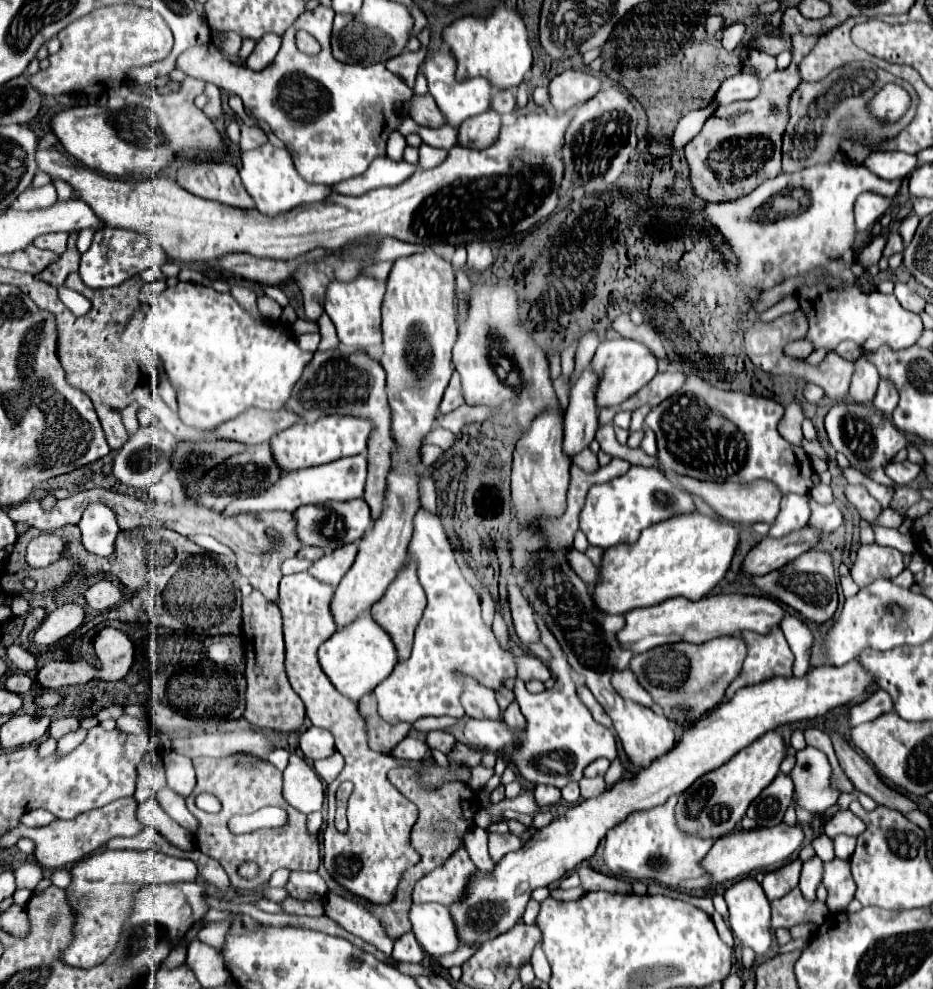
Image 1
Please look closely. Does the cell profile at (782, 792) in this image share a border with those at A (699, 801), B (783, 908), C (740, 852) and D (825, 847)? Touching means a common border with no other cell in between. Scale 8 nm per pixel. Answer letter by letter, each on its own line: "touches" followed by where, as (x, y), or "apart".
A: touches (760, 792)
B: apart
C: touches (771, 826)
D: apart

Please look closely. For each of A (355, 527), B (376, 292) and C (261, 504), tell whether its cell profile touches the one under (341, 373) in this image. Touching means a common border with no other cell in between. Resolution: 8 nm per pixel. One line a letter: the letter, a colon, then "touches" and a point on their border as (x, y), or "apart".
A: touches (369, 508)
B: touches (351, 352)
C: touches (366, 474)

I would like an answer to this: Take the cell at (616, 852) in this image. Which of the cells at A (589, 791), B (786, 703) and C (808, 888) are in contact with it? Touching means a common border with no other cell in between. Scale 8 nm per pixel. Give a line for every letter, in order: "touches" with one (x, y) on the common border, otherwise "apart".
A: apart
B: touches (638, 810)
C: apart

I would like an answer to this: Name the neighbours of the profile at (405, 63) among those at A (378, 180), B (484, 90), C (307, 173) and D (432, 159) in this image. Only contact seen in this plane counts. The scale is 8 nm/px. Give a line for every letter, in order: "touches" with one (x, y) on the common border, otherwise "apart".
A: apart
B: touches (423, 62)
C: touches (397, 76)
D: apart

